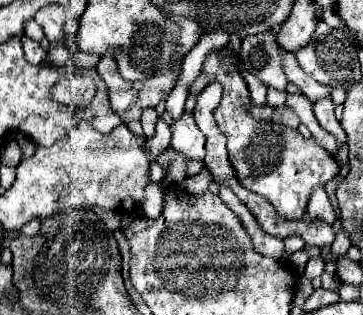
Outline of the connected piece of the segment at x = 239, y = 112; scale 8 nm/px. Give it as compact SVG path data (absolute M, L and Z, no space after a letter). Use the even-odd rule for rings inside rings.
M222 48L220 52L208 54L202 72L210 78L210 82L222 84L222 100L214 110L214 120L220 132L228 138L230 164L240 184L246 190L260 194L268 202L272 202L272 206L282 218L302 218L310 192L338 174L340 168L336 160L330 158L330 152L316 144L314 138L304 138L296 128L286 128L282 124L276 126L274 122L258 122L246 112L250 92L246 88L244 78L240 76L236 54L230 48ZM254 142L262 144L256 146Z

